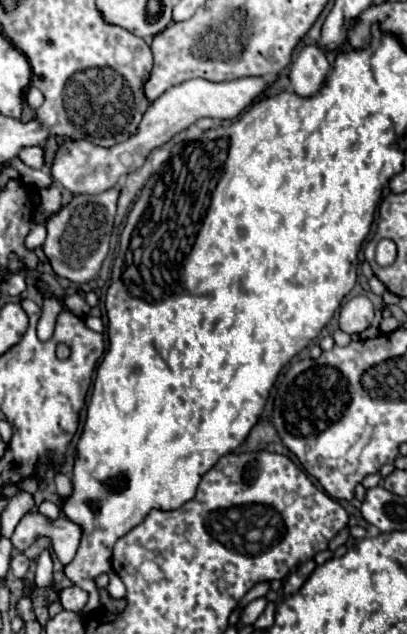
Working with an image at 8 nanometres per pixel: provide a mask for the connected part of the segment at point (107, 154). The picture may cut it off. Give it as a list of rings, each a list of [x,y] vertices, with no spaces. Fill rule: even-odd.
[[[250,76],[246,80],[230,80],[230,82],[220,82],[220,84],[208,82],[202,78],[182,82],[170,88],[168,92],[164,92],[158,100],[148,104],[148,110],[144,112],[142,122],[138,126],[138,132],[122,144],[102,148],[88,140],[66,140],[64,138],[50,166],[52,178],[56,184],[64,186],[72,194],[100,194],[104,190],[110,190],[122,176],[138,170],[144,164],[150,150],[166,144],[174,134],[182,132],[184,128],[194,124],[198,118],[204,118],[204,116],[220,118],[220,120],[236,118],[266,88],[268,88],[268,82],[260,76]]]

